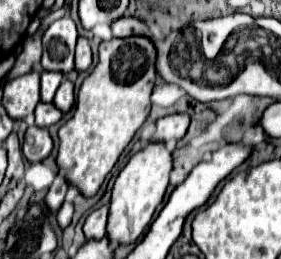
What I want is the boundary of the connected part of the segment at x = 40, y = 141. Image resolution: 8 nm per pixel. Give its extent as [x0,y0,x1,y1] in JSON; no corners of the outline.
[22,125,52,163]

